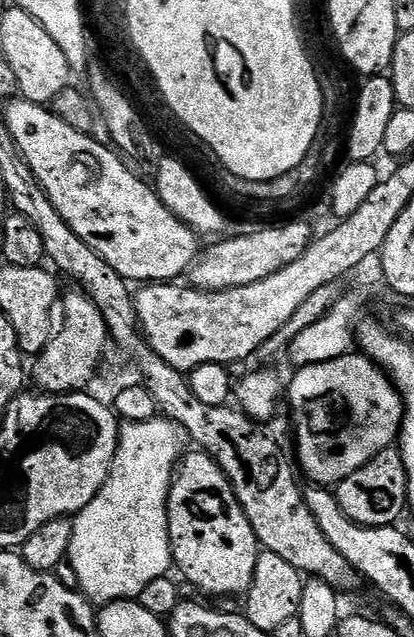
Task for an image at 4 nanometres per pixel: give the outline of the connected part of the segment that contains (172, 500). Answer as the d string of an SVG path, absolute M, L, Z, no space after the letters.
M201 450L187 451L178 461L174 479L170 485L170 497L166 503L170 551L176 568L186 575L194 588L206 596L238 596L250 591L260 545L228 478L211 456Z

